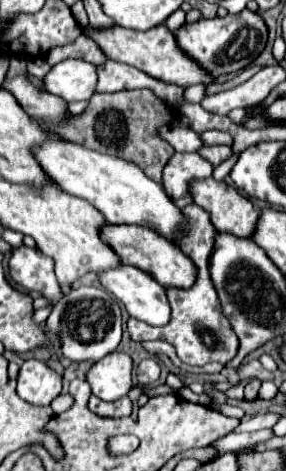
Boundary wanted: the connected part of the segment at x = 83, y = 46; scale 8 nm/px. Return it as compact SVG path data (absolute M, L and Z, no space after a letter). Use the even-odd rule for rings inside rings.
M85 35L77 37L71 45L63 45L63 47L55 47L51 49L51 53L45 53L43 55L43 61L49 63L49 65L55 65L59 61L65 61L69 57L75 57L75 59L83 59L83 61L89 61L93 65L99 65L105 61L105 55L103 51L97 47L95 41L87 39Z

